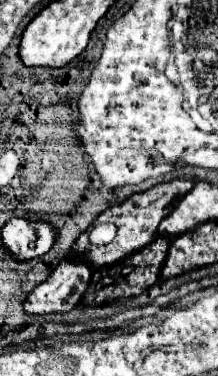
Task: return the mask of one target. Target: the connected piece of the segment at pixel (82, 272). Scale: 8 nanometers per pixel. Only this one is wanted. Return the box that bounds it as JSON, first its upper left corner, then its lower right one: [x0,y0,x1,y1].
[24,259,92,315]

